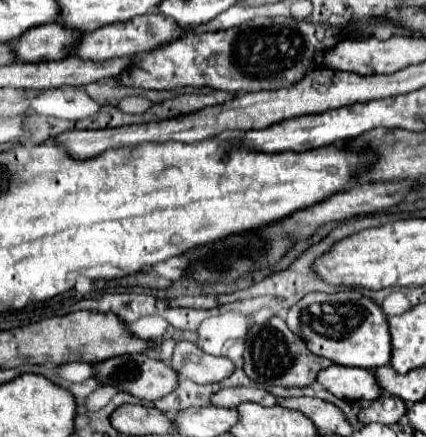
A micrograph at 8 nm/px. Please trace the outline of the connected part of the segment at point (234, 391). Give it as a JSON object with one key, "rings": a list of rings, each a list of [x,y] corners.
{"rings":[[[231,387],[231,389],[221,389],[211,397],[211,404],[225,408],[236,408],[241,403],[263,403],[267,407],[277,405],[277,397],[271,395],[269,391],[261,387]]]}

